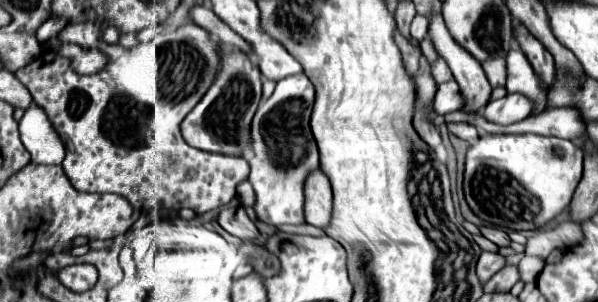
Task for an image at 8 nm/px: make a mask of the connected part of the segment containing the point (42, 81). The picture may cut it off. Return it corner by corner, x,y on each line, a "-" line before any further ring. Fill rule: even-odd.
96,22
70,24
60,32
60,40
64,42
78,42
86,50
98,48
104,52
108,64
100,72
90,76
78,74
66,58
54,54
50,62
46,62
46,56
40,56
40,66
36,60
16,74
18,80
30,90
32,98
42,104
54,128
62,136
66,144
64,172
72,186
82,192
116,192
124,196
136,210
192,208
196,214
204,214
208,210
226,206
236,196
236,186
248,180
248,162
244,158
190,148
180,134
180,122
200,102
216,78
216,70
220,68
220,44
194,22
164,34
164,42
160,46
142,42
130,50
118,44
110,46
100,42
100,32
102,26
96,26

